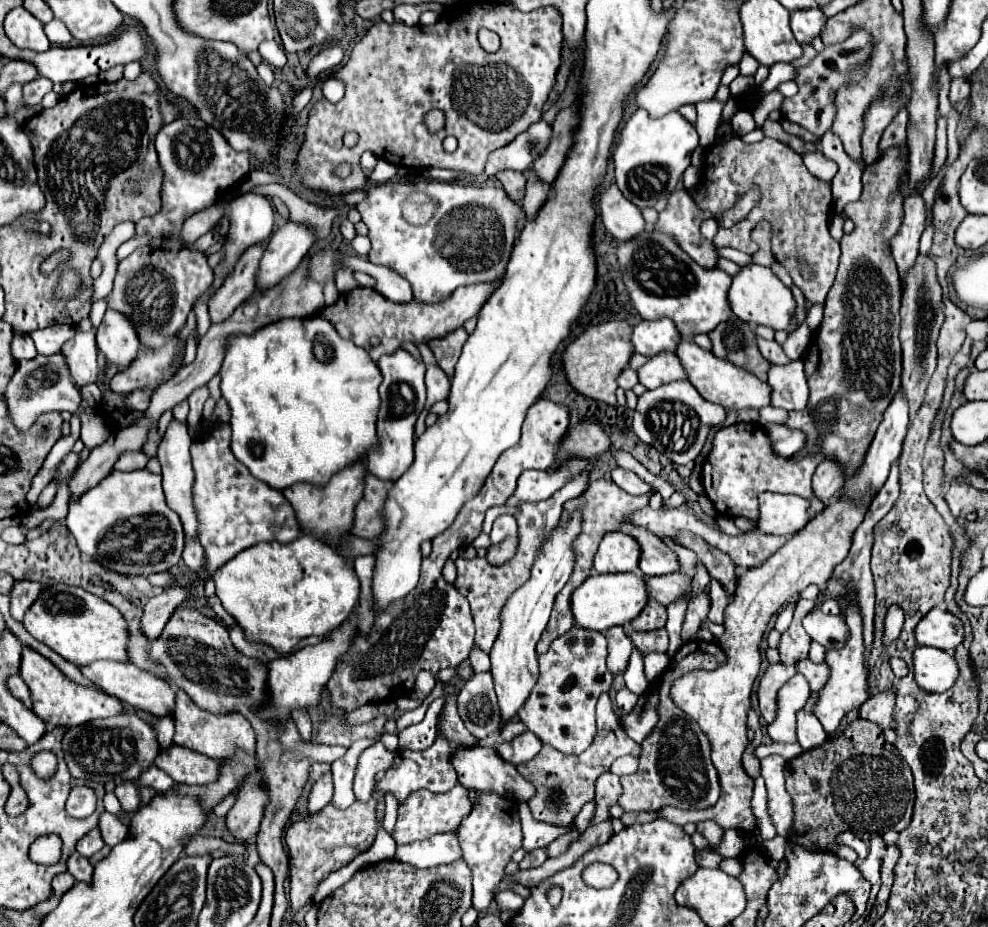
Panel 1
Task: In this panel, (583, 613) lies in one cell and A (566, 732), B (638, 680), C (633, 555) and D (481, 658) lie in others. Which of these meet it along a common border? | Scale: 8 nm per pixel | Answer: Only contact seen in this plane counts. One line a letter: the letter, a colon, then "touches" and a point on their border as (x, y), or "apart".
A: touches (589, 628)
B: apart
C: touches (617, 572)
D: apart

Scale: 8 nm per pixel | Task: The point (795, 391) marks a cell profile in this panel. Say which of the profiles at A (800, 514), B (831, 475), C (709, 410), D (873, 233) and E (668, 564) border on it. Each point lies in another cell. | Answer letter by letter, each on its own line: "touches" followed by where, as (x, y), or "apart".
A: apart
B: apart
C: apart
D: touches (808, 389)
E: apart

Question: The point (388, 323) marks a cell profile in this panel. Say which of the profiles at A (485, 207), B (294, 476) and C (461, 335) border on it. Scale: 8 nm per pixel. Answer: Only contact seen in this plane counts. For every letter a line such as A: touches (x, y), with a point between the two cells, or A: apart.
A: touches (453, 292)
B: touches (346, 338)
C: touches (445, 336)

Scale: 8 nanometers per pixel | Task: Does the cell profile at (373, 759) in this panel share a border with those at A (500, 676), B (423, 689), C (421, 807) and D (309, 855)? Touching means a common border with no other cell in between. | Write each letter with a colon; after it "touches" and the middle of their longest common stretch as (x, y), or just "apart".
A: apart
B: apart
C: apart
D: touches (364, 802)

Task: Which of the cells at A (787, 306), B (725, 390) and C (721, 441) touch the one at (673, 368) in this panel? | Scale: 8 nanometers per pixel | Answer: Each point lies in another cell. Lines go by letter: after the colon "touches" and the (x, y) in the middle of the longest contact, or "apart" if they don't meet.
A: apart
B: touches (682, 366)
C: apart

